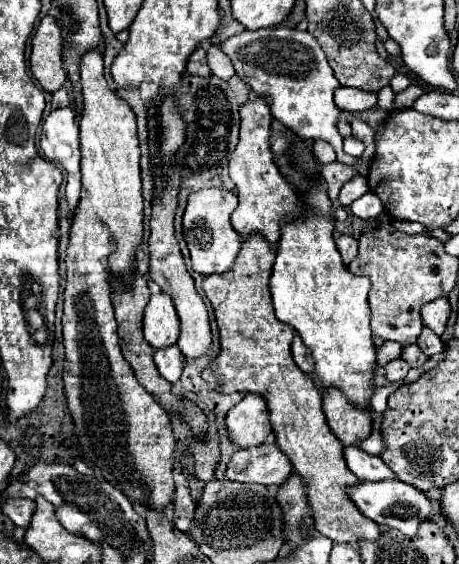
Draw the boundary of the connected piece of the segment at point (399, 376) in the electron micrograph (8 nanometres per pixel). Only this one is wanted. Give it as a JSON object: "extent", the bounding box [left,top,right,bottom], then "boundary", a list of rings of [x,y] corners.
{"extent":[384,359,410,381],"boundary":[[[394,359],[384,369],[386,369],[388,381],[402,381],[406,377],[406,373],[410,371],[410,367],[408,367],[408,363],[404,363],[404,359]]]}

